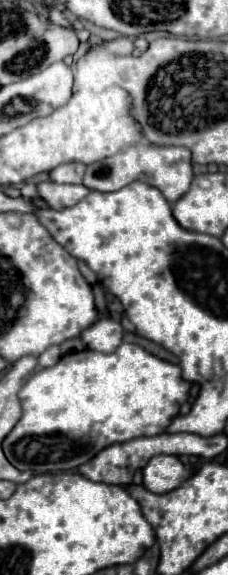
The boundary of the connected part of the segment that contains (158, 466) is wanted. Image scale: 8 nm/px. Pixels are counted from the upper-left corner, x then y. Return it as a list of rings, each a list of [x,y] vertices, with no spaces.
[[[154,456],[144,468],[144,486],[154,494],[170,492],[182,484],[184,466],[176,456]]]

